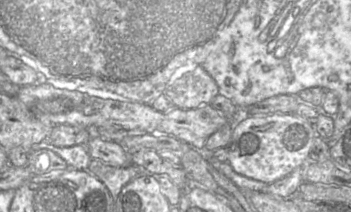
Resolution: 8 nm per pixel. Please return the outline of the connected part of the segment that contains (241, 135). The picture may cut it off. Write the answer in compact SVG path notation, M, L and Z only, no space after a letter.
M242 114L232 128L228 163L247 178L271 184L304 165L316 139L314 127L296 114Z

